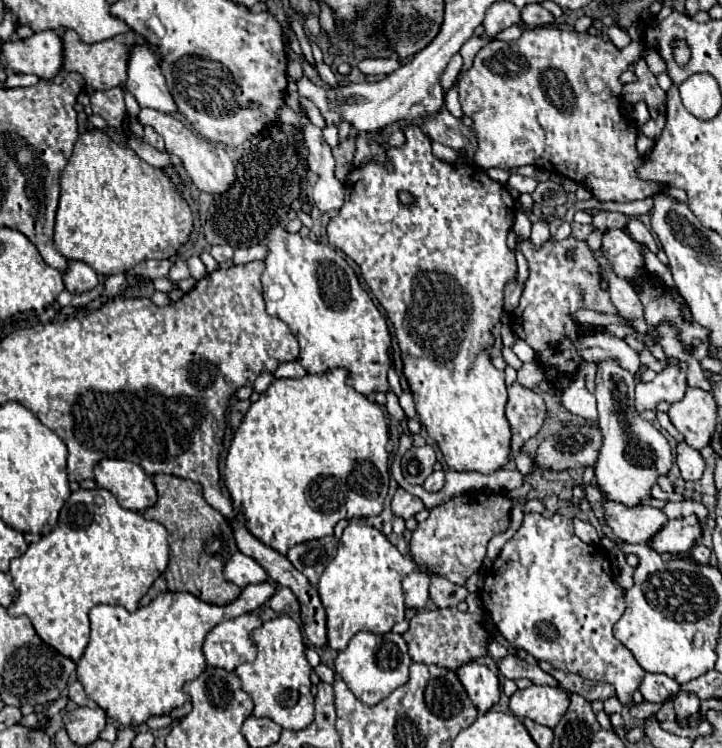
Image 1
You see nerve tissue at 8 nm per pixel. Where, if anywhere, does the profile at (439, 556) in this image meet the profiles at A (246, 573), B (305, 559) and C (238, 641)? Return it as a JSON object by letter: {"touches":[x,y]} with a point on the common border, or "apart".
{"A":"apart","B":"apart","C":"apart"}

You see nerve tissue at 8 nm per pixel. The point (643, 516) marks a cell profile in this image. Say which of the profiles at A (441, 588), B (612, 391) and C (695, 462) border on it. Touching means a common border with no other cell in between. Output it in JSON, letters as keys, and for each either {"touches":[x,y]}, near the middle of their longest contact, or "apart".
{"A":"apart","B":{"touches":[622,505]},"C":"apart"}

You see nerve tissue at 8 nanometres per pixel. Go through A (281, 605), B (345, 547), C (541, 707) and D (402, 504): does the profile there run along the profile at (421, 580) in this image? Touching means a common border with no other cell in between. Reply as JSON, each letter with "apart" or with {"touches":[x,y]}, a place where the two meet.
{"A":"apart","B":{"touches":[402,587]},"C":"apart","D":"apart"}

